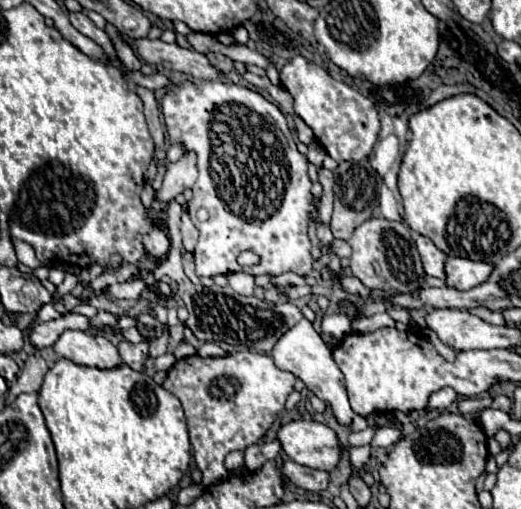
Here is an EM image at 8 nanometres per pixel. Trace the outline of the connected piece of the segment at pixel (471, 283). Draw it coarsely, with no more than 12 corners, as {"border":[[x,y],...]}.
{"border":[[462,257],[446,261],[446,283],[472,289],[492,275],[494,265]]}

